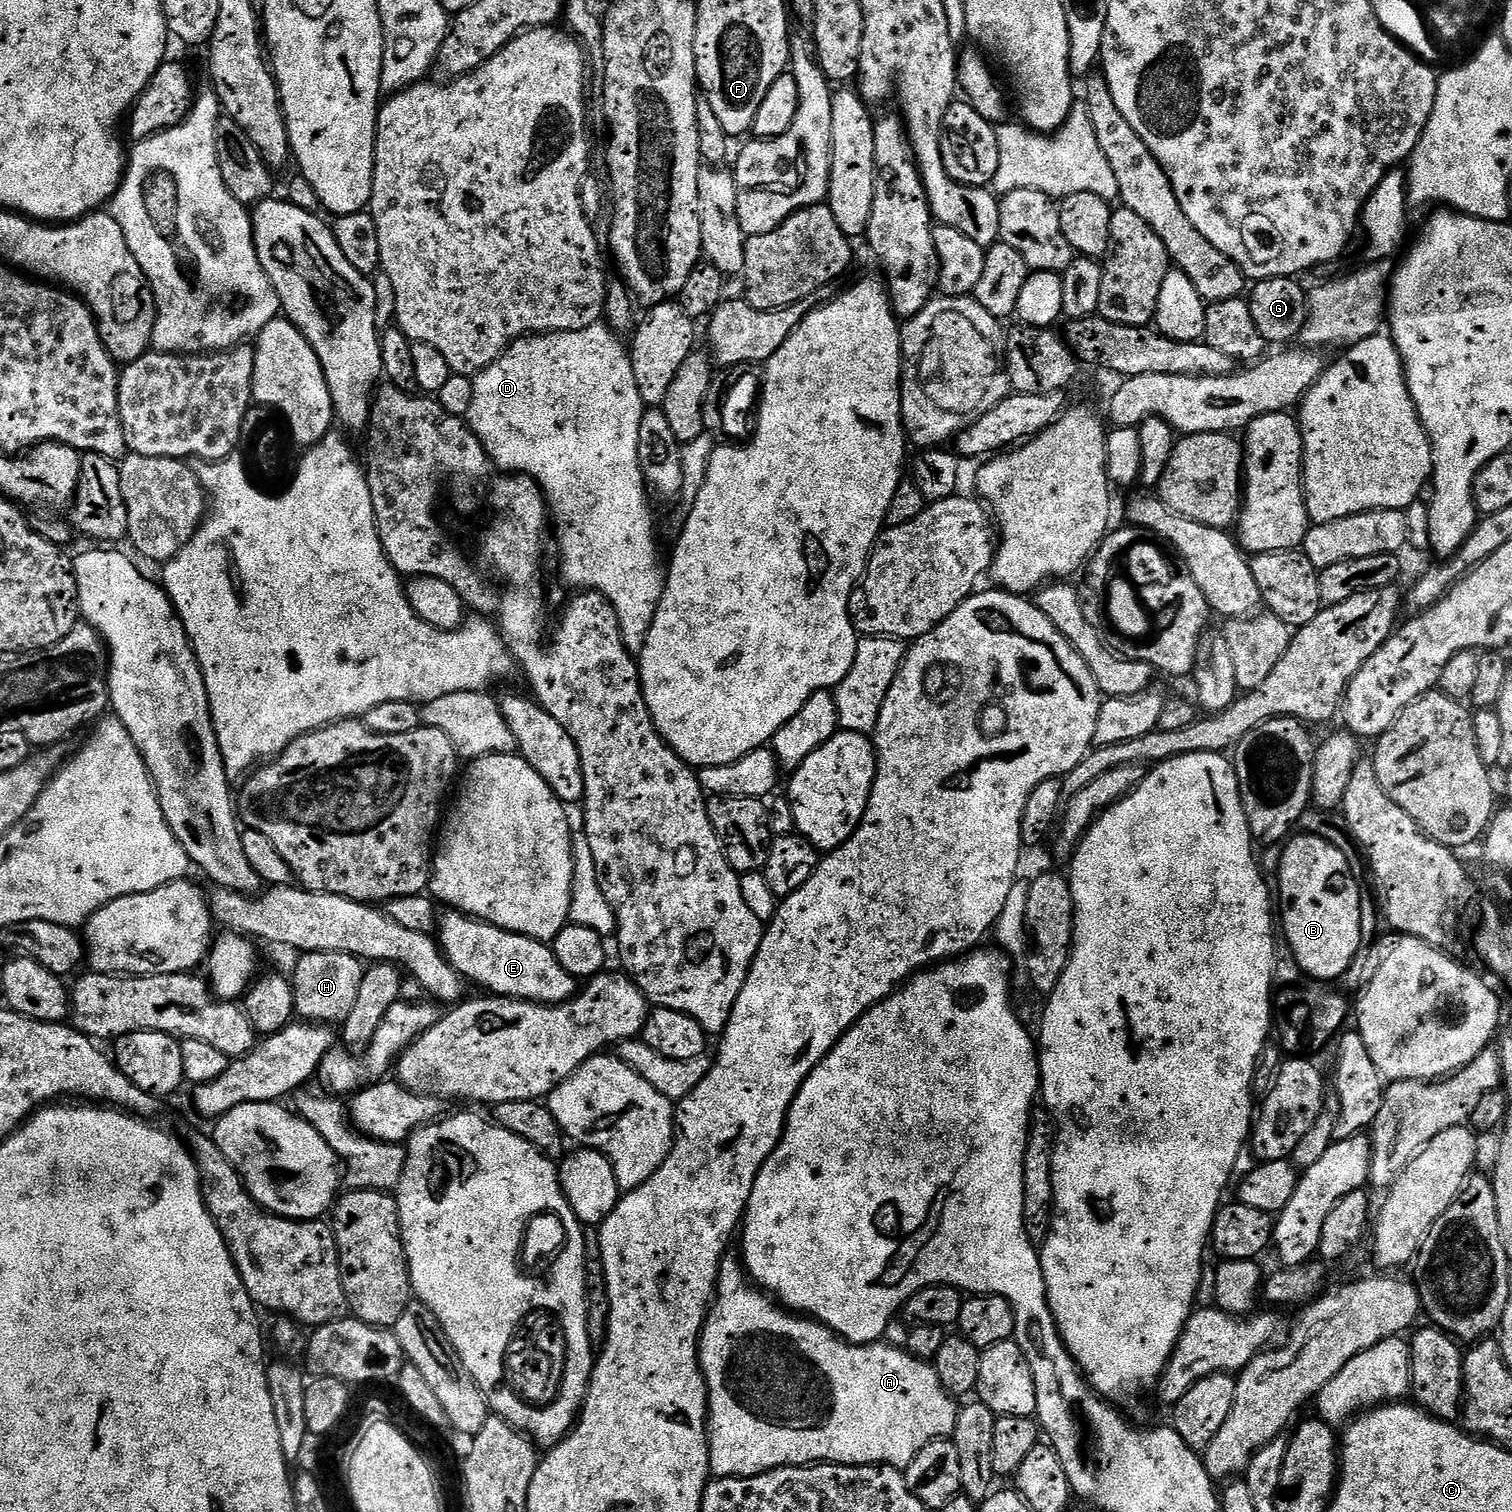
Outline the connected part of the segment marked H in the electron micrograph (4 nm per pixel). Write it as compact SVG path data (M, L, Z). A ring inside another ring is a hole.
M305 952L296 969L290 972L296 1016L309 1024L343 1025L358 999L358 990L366 971L365 961L341 952Z

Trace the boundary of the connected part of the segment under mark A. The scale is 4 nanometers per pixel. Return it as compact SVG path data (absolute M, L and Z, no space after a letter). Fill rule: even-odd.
M732 1254L725 1255L723 1262L720 1264L720 1282L718 1285L718 1295L712 1301L711 1308L708 1309L708 1319L704 1322L704 1328L700 1332L700 1368L704 1371L704 1381L708 1383L708 1443L710 1445L710 1462L712 1463L711 1471L717 1477L725 1476L757 1476L763 1472L769 1472L775 1468L798 1468L809 1464L888 1464L891 1468L907 1469L910 1462L914 1462L914 1458L919 1454L920 1449L924 1448L930 1442L942 1440L951 1437L952 1432L956 1428L956 1414L958 1404L953 1397L942 1386L942 1382L938 1378L935 1367L929 1361L919 1360L909 1354L903 1347L895 1348L892 1344L884 1344L885 1342L877 1342L875 1344L851 1344L850 1341L842 1339L841 1336L831 1332L825 1324L811 1319L803 1314L797 1314L783 1306L781 1306L767 1291L761 1290L750 1279L744 1270L743 1263L739 1259L736 1260Z

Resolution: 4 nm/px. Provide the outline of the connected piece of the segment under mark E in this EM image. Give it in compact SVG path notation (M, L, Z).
M463 912L445 913L438 920L440 951L465 981L473 980L489 993L531 1000L533 1004L562 1004L576 995L578 980L563 969L545 941L507 932L484 920L469 918Z

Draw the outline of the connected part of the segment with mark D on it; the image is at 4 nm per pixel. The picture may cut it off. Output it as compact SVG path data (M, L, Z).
M601 322L599 324L591 324L586 326L586 330L578 330L577 332L546 332L543 334L537 334L535 336L524 336L520 340L515 340L509 348L502 353L497 360L486 369L485 372L480 372L472 380L472 397L470 398L470 410L466 417L466 423L469 428L472 429L472 433L478 438L478 442L482 444L486 450L486 454L496 465L499 471L505 474L519 474L521 476L531 476L536 481L541 492L544 494L544 503L546 505L547 515L550 517L550 528L556 531L556 544L560 547L560 572L564 575L564 580L570 587L576 588L572 590L591 590L593 592L599 592L609 602L610 606L614 606L614 610L618 614L618 626L620 627L620 637L624 639L624 644L627 646L628 651L636 654L639 653L640 647L646 642L646 634L650 630L650 626L654 622L654 614L658 610L658 602L662 598L664 593L664 580L662 579L662 564L660 568L660 548L656 545L656 520L652 517L652 508L648 505L650 501L650 492L644 482L644 475L640 469L640 463L638 462L638 426L640 425L640 413L642 411L642 405L640 402L640 395L638 394L638 386L634 382L634 374L632 373L632 357L629 349L626 347L625 341L621 337L617 336L607 323Z

